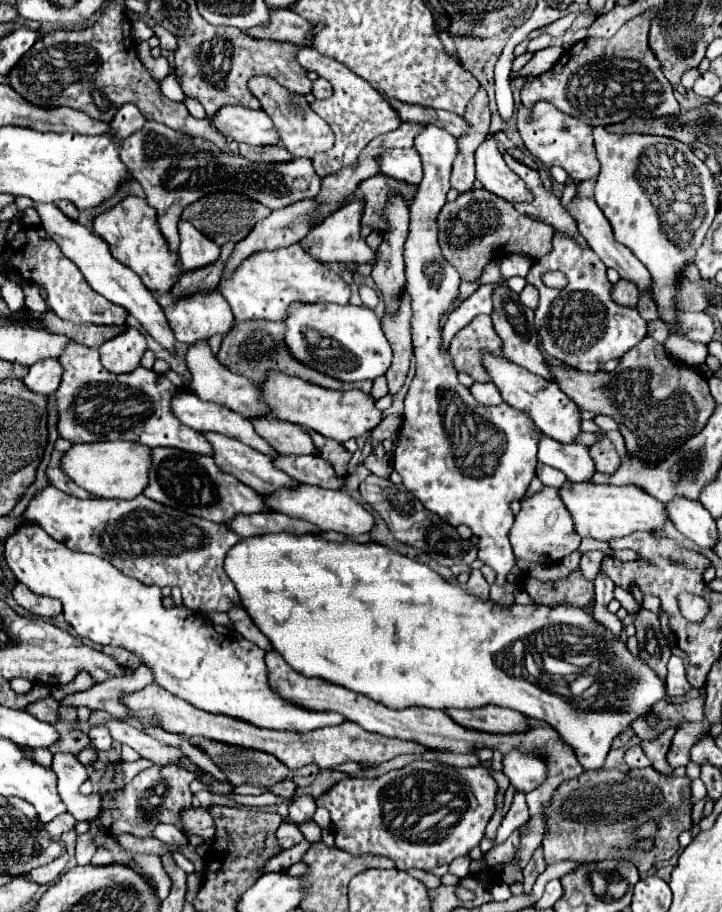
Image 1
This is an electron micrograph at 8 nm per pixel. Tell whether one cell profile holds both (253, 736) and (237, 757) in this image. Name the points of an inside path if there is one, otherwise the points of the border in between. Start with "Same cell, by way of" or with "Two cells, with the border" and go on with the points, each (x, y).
Two cells, with the border (189, 738), (201, 737), (223, 744), (267, 752), (267, 754), (276, 756), (291, 770), (298, 770), (303, 766), (311, 764), (316, 764), (320, 770)

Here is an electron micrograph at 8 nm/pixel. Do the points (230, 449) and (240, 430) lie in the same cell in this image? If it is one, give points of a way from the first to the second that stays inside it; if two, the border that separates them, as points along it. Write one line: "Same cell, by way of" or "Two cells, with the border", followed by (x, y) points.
Two cells, with the border (203, 434), (207, 432), (224, 434), (271, 457)

